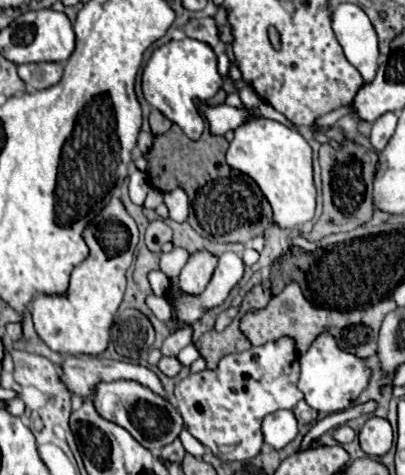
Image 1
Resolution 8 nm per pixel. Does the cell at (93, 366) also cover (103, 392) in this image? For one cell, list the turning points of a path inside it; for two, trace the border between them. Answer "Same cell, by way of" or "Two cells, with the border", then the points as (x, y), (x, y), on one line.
Two cells, with the border (87, 399), (89, 394), (92, 393), (93, 386), (96, 386), (98, 383), (122, 379), (138, 381), (138, 383), (145, 385), (154, 393), (167, 398)

